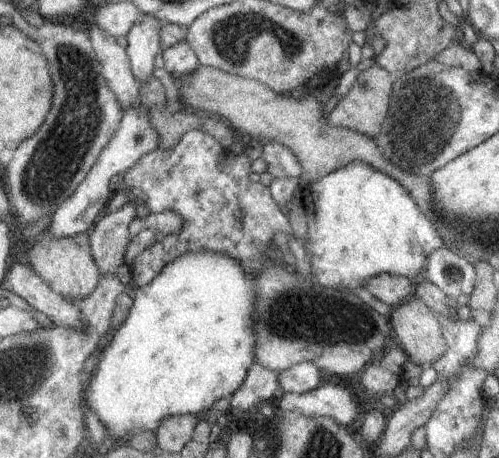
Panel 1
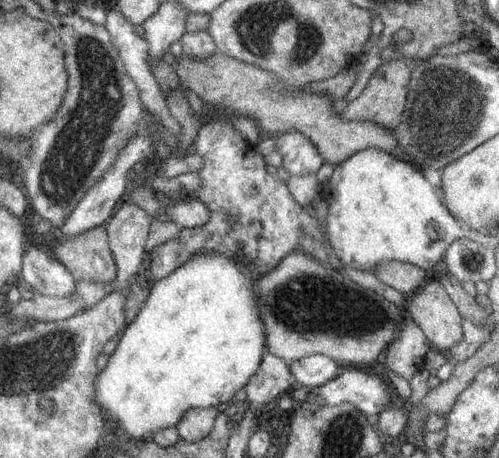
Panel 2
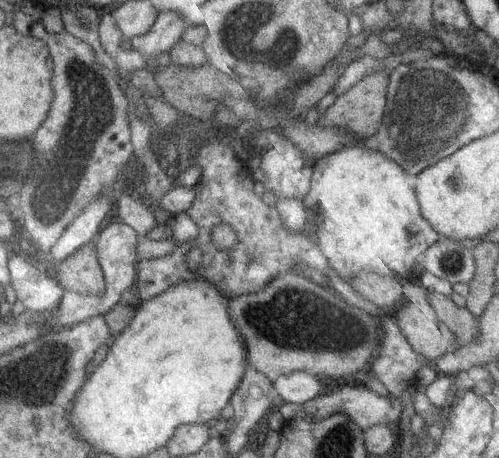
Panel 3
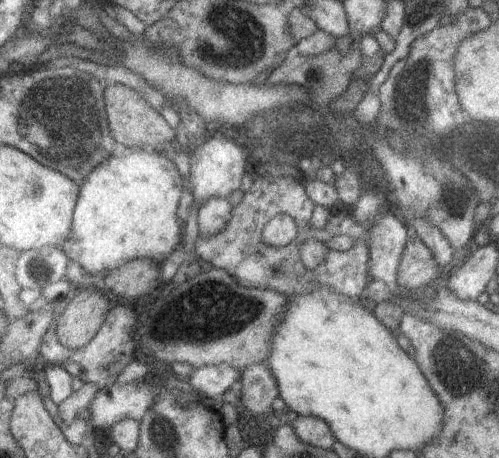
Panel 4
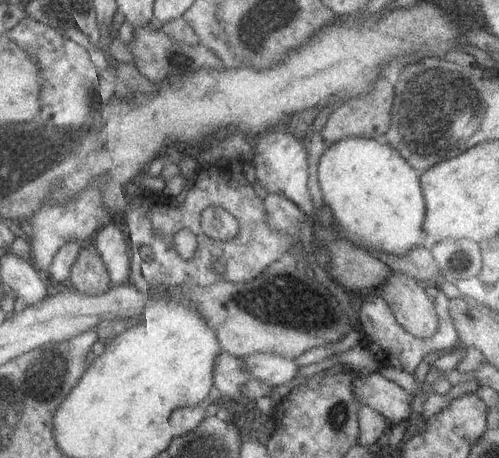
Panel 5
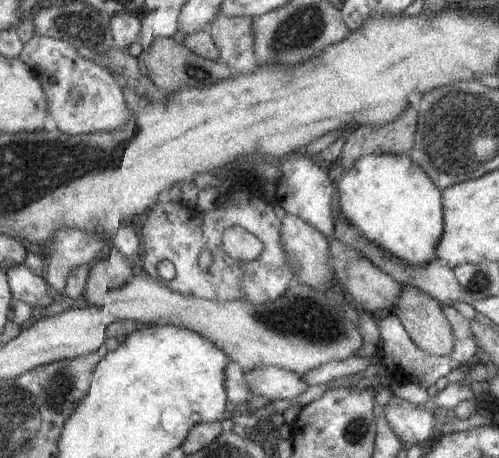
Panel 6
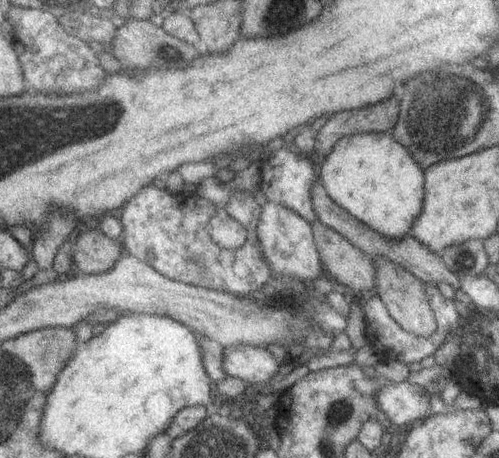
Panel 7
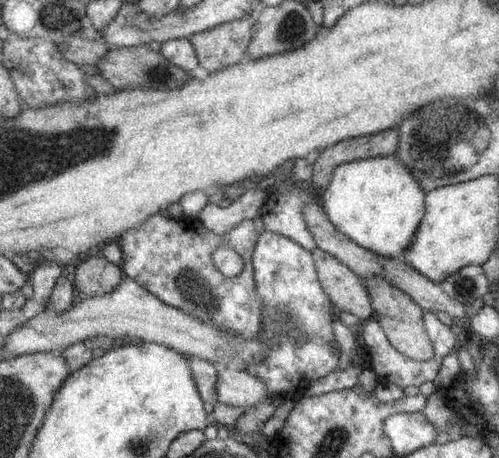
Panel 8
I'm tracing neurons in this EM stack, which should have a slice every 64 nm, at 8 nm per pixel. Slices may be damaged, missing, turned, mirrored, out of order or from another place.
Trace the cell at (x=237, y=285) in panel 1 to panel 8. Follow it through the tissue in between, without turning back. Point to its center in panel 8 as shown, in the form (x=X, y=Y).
(x=115, y=418)

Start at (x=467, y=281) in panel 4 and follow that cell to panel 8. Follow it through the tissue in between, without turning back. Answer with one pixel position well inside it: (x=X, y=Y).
(x=6, y=277)

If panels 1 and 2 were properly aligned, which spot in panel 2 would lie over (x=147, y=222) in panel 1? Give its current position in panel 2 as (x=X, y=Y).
(x=164, y=213)

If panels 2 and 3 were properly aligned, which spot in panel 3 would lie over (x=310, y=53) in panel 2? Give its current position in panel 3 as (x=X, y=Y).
(x=287, y=56)

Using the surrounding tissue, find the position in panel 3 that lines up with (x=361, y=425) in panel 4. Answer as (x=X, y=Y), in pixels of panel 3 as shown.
(x=143, y=432)

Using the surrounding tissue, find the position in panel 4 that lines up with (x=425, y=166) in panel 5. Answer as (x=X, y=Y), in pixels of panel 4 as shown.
(x=71, y=175)

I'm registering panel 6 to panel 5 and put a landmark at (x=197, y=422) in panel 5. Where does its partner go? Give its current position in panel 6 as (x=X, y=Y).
(x=213, y=438)

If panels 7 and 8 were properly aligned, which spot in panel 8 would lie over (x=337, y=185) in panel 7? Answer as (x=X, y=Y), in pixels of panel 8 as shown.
(x=336, y=211)

